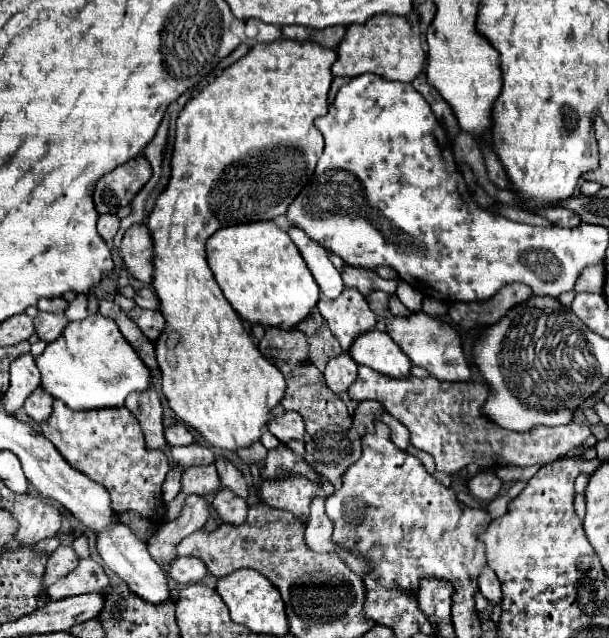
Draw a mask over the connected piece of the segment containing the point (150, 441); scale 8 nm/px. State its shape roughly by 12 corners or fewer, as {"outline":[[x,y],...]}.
{"outline":[[154,392],[124,404],[138,420],[146,448],[166,450],[162,404]]}

